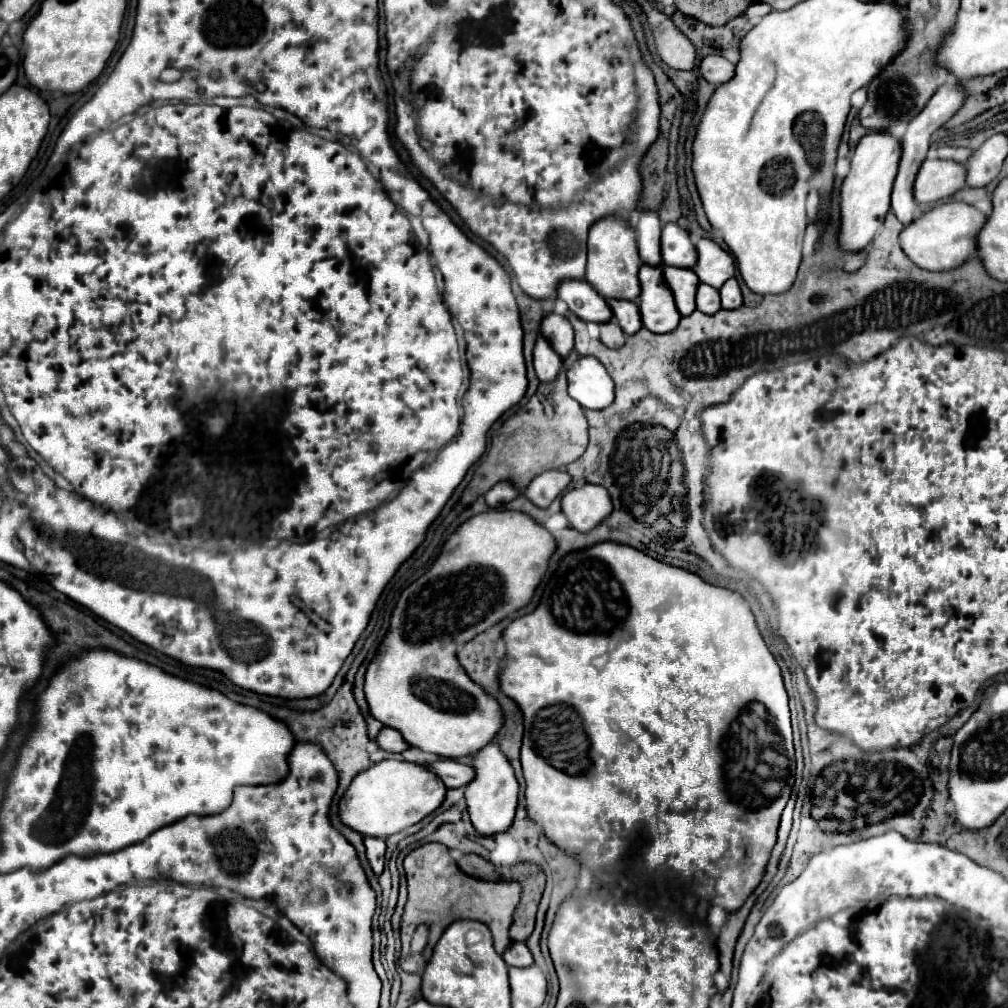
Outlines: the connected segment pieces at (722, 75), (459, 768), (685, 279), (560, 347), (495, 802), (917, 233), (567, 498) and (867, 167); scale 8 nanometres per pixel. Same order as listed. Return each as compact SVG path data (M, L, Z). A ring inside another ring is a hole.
M705 56L701 60L701 74L715 86L721 86L725 82L729 82L735 74L735 64L731 64L729 60L725 60L723 56Z
M439 760L433 764L427 764L427 768L435 772L447 788L465 788L475 778L475 770L457 760Z
M663 266L663 276L673 292L677 310L681 316L689 316L695 312L695 292L699 286L699 278L689 268L675 268L675 266Z
M549 314L541 322L541 334L551 344L551 348L565 360L573 350L573 328L565 316Z
M493 740L491 744L487 744L481 752L473 756L473 766L477 770L477 778L465 788L465 802L467 802L467 810L469 810L475 830L481 836L493 836L493 834L509 830L515 818L519 784L517 784L511 764L507 762L507 758L501 754L497 746L497 740Z
M947 202L947 204L935 206L933 210L913 220L913 224L905 226L899 236L901 248L923 270L943 272L943 270L959 268L963 260L977 254L977 236L985 222L987 222L987 216L975 206L969 206L963 202Z
M585 484L583 488L569 490L561 498L561 510L571 528L591 532L611 514L611 496L603 486Z
M869 132L865 134L851 158L851 170L841 186L841 236L839 242L845 250L861 250L865 248L873 236L877 234L879 226L889 212L891 188L893 180L899 170L899 154L901 154L901 140L895 138L891 132Z

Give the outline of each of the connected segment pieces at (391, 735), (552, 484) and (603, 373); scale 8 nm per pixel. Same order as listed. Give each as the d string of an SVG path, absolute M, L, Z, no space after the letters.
M383 728L381 734L377 736L377 744L379 744L379 748L389 750L389 752L405 752L407 748L411 748L411 746L403 740L401 732L395 730L395 728Z
M549 470L531 480L525 490L525 496L539 508L547 508L571 482L571 476L565 470Z
M593 356L579 358L579 364L567 370L567 380L569 396L573 396L573 400L577 400L583 408L603 410L615 400L613 380L605 366Z

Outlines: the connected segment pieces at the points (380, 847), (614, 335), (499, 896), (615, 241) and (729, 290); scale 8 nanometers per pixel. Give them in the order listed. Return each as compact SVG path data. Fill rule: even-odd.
M365 838L365 846L367 846L367 858L373 872L381 874L385 866L385 848L387 848L385 838Z
M611 320L611 322L605 322L599 326L601 328L601 342L607 346L607 348L621 348L627 340L625 332L619 328L617 320Z
M429 842L413 852L409 852L403 860L405 874L407 874L407 884L409 884L409 900L405 906L405 914L401 920L401 956L399 956L399 966L409 972L409 974L421 974L431 960L433 946L441 938L443 930L455 922L455 920L477 920L489 926L495 938L495 950L503 954L507 946L511 944L509 938L509 928L511 928L511 916L513 910L519 902L519 884L517 882L485 882L471 878L463 874L457 866L457 862L451 858L449 848L439 842ZM419 924L429 924L429 944L421 954L411 954L409 942Z
M609 216L605 220L599 220L589 230L587 240L587 276L585 280L605 298L621 298L621 300L637 300L639 298L639 268L641 258L637 252L637 240L633 228L623 222L619 216Z
M731 278L727 280L723 286L721 286L721 306L727 308L727 310L735 310L743 304L743 296L741 296L741 288L739 288L739 282L737 278Z

